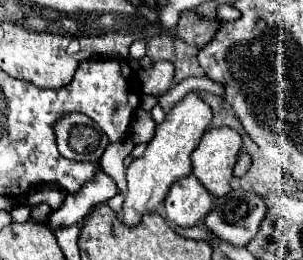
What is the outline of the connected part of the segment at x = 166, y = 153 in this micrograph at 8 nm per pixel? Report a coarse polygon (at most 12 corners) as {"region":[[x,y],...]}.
{"region":[[189,91],[127,167],[121,215],[137,225],[191,173],[211,107]]}

